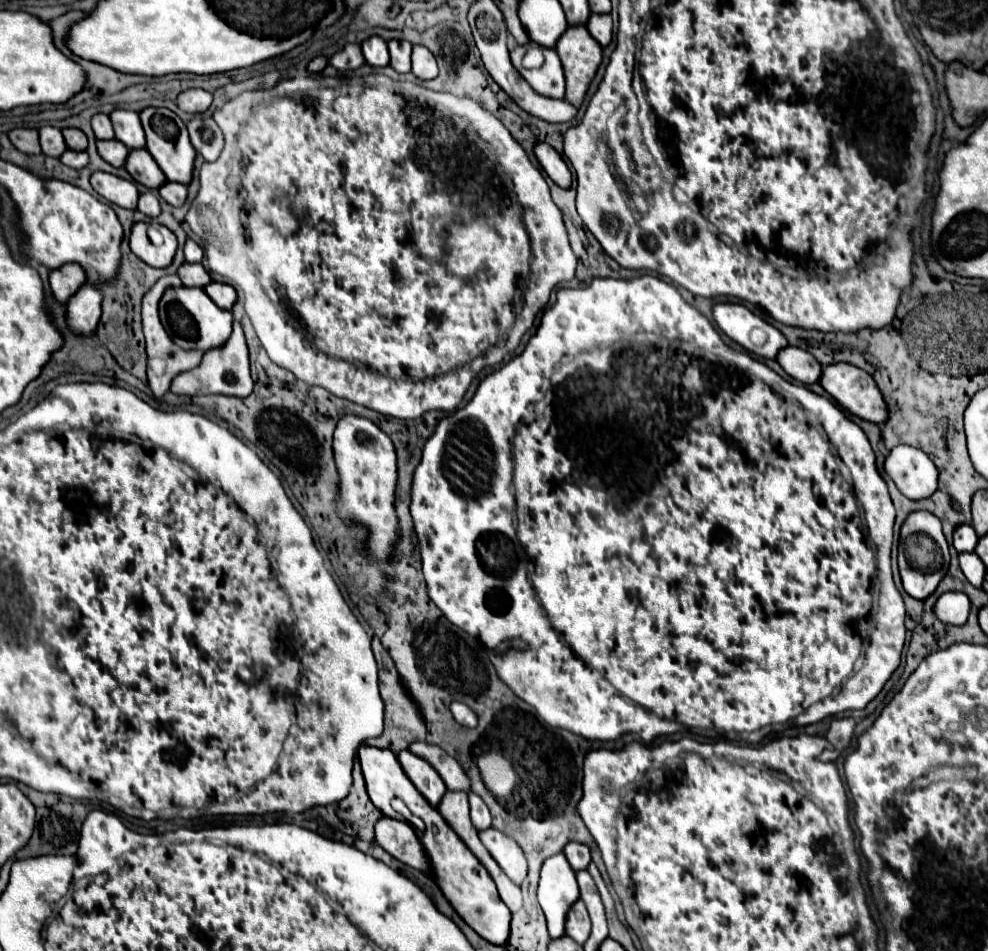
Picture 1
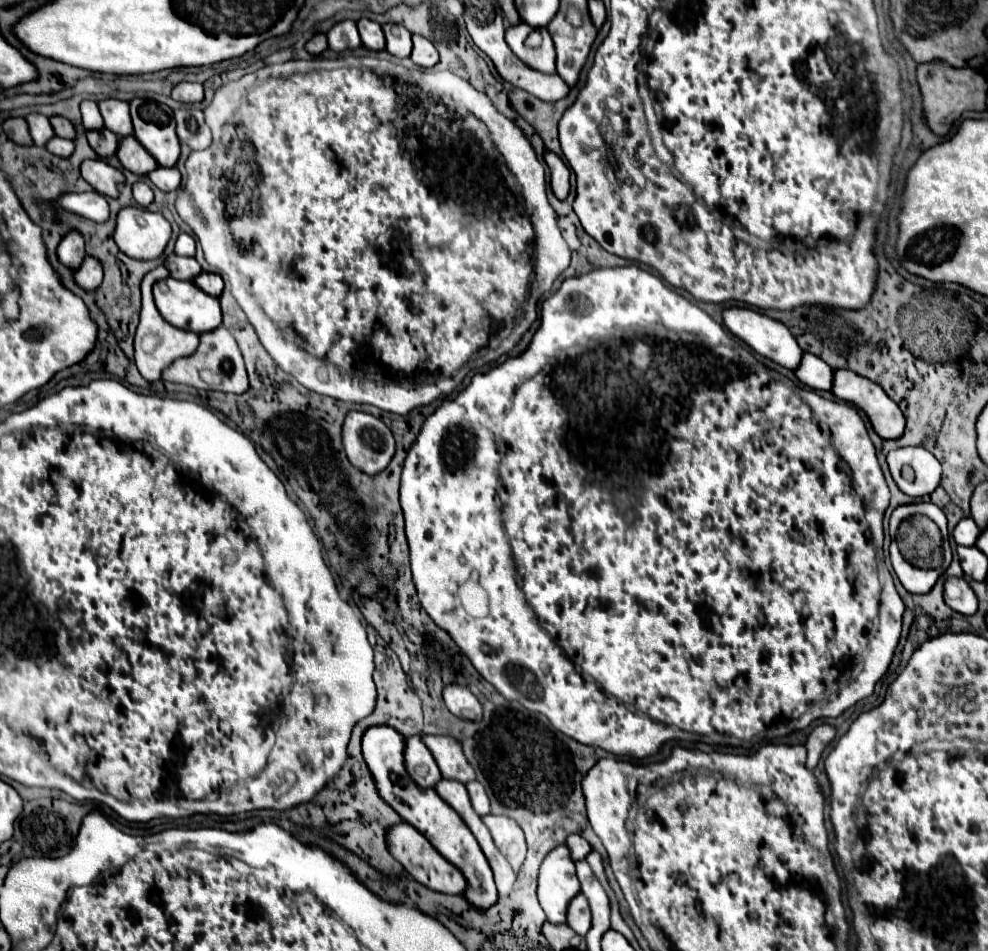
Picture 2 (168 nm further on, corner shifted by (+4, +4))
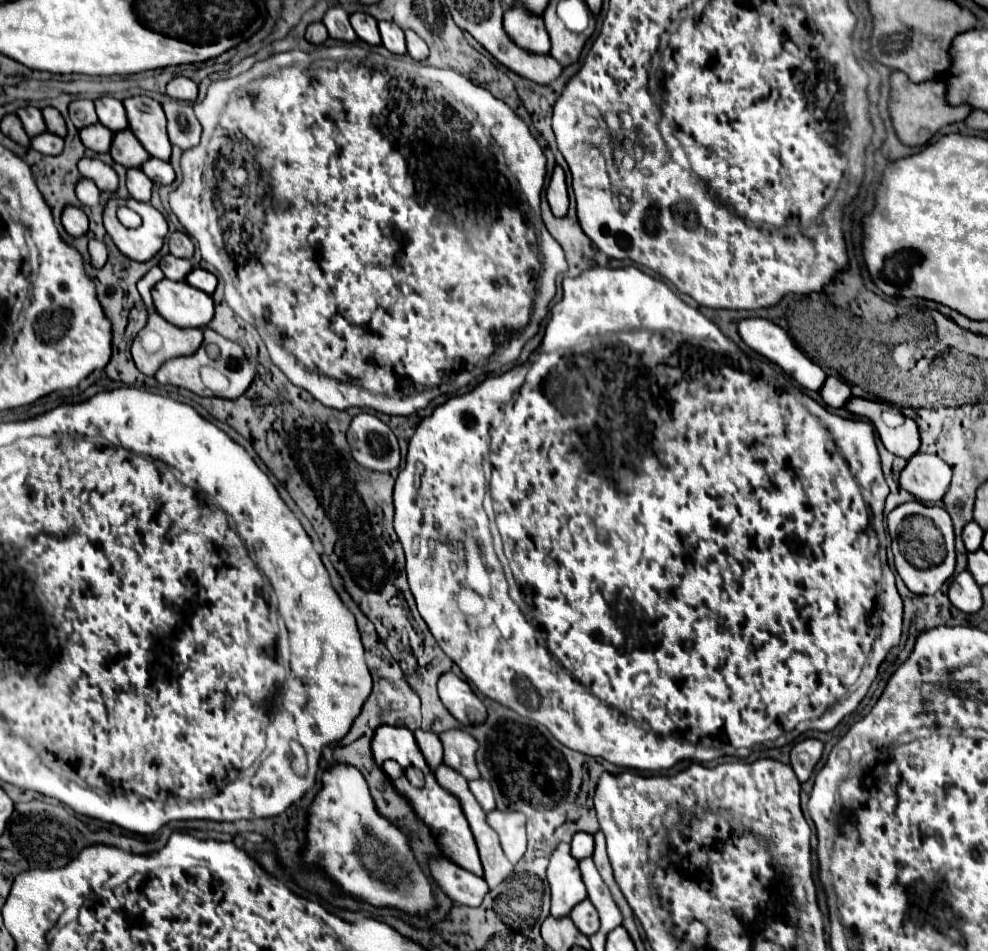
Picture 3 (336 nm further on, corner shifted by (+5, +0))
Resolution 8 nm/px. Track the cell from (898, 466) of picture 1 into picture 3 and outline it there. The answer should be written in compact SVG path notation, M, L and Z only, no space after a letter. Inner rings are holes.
M917 453L901 471L901 487L921 501L941 501L951 483L951 467L937 455Z

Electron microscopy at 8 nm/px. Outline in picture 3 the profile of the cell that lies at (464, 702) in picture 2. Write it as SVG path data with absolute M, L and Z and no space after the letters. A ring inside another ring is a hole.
M443 673L439 679L439 697L447 711L463 725L479 725L485 721L485 705L471 691L469 683L455 673Z

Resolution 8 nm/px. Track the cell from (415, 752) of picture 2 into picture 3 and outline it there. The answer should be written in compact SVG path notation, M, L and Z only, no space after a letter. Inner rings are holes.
M417 729L415 739L419 743L421 753L427 757L427 763L431 765L431 769L435 769L435 765L443 763L443 745L441 745L441 739L437 733Z

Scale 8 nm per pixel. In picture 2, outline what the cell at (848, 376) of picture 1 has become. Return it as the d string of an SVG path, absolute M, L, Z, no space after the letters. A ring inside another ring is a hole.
M834 369L832 393L842 401L860 407L880 437L896 439L902 435L904 415L878 383L872 383L850 369Z

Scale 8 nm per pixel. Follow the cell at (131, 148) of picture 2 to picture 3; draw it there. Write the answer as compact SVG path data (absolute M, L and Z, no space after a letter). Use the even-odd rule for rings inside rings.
M123 129L113 135L109 153L111 153L113 161L121 163L127 169L141 167L143 161L147 161L147 157L149 157L149 153L143 149L143 145L139 145L139 139L131 133L131 129Z

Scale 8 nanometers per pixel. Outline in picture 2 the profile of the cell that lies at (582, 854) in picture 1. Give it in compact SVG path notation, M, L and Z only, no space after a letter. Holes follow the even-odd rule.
M570 835L570 837L566 839L566 845L568 845L568 849L570 849L572 861L582 861L582 859L586 859L586 855L592 851L592 847L588 845L588 841L582 839L580 835Z

